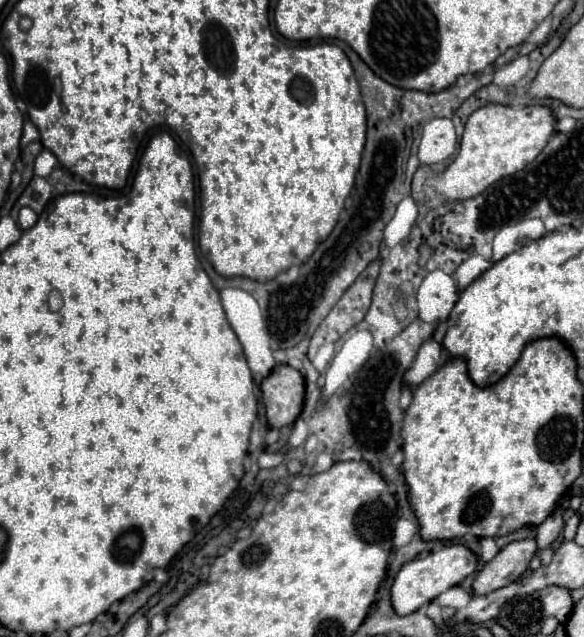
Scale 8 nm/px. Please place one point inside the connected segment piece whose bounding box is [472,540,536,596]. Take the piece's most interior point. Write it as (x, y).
(510, 563)

